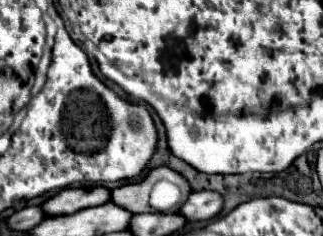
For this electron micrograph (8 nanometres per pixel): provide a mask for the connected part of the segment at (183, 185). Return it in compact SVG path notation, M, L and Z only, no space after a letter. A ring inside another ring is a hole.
M159 167L159 169L151 169L149 175L139 181L139 183L129 183L129 185L121 185L117 189L111 191L111 203L123 207L125 211L137 215L137 213L149 213L153 211L149 207L149 193L153 189L153 185L159 179L167 179L171 183L175 183L181 189L181 203L185 203L185 199L189 197L191 189L189 183L175 171L171 171L169 167Z

